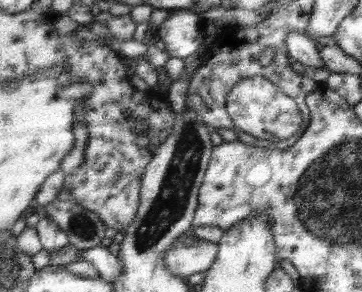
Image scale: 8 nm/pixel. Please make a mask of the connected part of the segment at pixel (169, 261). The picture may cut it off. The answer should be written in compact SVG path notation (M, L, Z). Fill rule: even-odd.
M191 238L186 242L180 240L177 244L173 244L168 252L165 252L165 267L175 275L191 276L197 272L205 272L216 262L217 252L219 251L219 244L215 241Z

